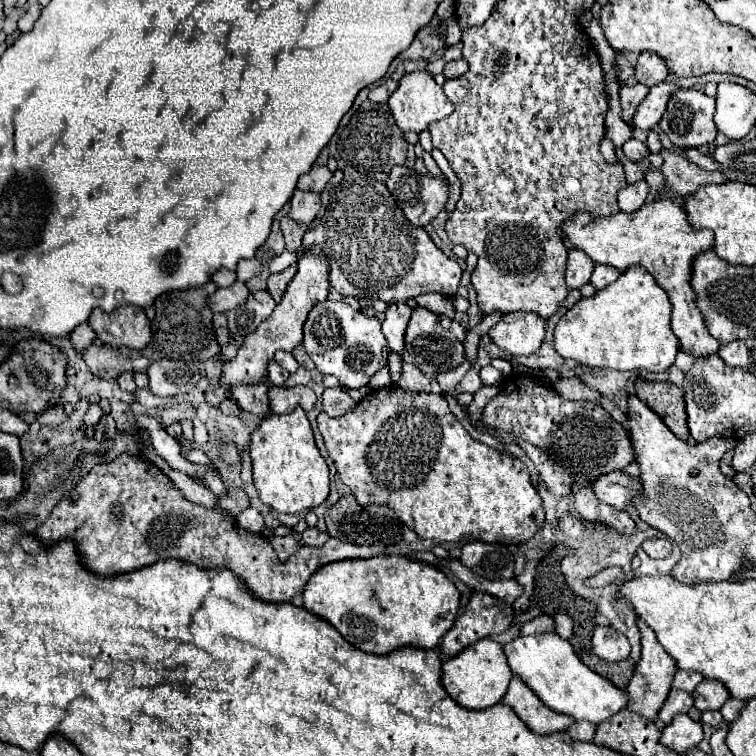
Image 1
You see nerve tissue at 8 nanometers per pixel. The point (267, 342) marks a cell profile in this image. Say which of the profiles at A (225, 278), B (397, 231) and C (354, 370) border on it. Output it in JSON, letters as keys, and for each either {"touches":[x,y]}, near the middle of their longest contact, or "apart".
{"A":"apart","B":{"touches":[326,258]},"C":{"touches":[307,316]}}

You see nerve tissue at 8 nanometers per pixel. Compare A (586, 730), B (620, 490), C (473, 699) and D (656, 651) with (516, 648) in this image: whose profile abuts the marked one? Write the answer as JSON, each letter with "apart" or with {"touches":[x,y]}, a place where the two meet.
{"A":{"touches":[587,721]},"B":"apart","C":{"touches":[507,660]},"D":{"touches":[628,698]}}

